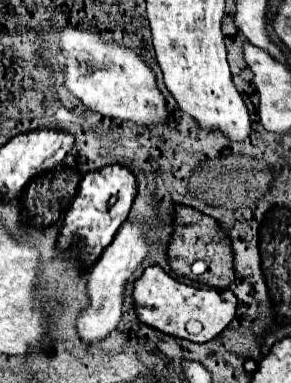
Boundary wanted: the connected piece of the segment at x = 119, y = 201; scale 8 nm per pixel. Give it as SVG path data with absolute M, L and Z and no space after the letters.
M111 164L85 174L85 178L79 184L77 196L67 210L59 236L59 248L67 248L69 244L73 244L73 240L83 240L83 264L85 268L89 268L99 258L107 242L113 240L119 226L127 220L135 194L137 194L137 180L127 166Z

